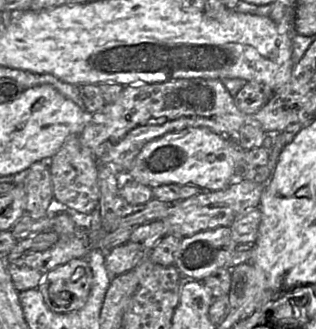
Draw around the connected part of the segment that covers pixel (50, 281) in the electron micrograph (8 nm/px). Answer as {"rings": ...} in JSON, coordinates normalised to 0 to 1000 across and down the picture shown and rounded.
{"rings":[[[272,784],[231,787],[158,821],[117,878],[155,942],[174,951],[247,945],[275,918],[291,824]]]}

